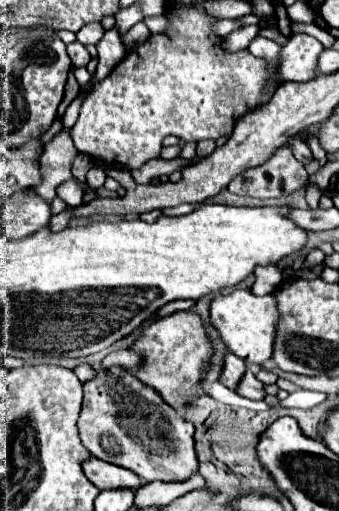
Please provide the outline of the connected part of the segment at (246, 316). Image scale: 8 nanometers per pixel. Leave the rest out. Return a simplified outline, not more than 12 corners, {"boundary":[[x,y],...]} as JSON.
{"boundary":[[246,289],[210,303],[210,325],[246,363],[272,357],[278,309]]}

